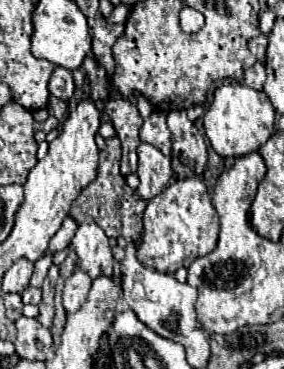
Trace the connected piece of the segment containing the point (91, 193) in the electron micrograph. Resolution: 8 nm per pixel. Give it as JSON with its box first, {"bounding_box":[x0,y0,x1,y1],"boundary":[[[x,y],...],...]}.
{"bounding_box":[69,137,147,243],"boundary":[[[117,137],[107,139],[107,149],[99,153],[97,179],[91,185],[87,185],[87,189],[83,189],[83,193],[73,201],[69,215],[77,223],[97,221],[99,227],[107,233],[107,237],[123,235],[127,241],[137,243],[143,231],[143,209],[147,203],[141,201],[135,195],[135,190],[127,185],[125,177],[119,173],[119,161],[121,161],[121,141]]]}

